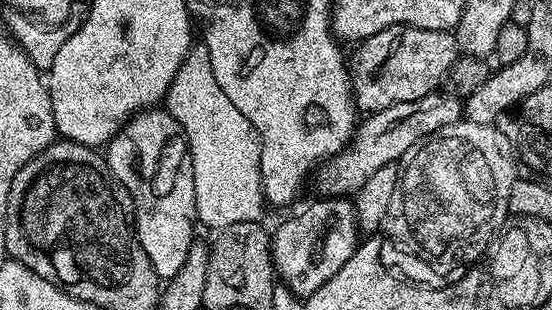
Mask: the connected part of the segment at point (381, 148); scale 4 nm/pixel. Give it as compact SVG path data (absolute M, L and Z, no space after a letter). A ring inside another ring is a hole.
M439 90L425 98L417 98L413 102L403 102L397 106L389 106L380 112L370 113L367 121L360 123L355 130L352 141L338 155L328 159L318 173L319 184L324 193L331 196L347 196L358 193L369 178L373 178L381 166L402 161L408 150L416 148L423 140L428 140L434 132L459 123L465 116L465 104L460 97L447 90Z

